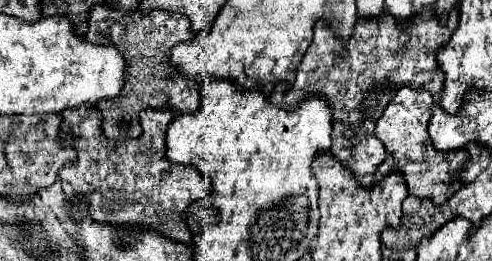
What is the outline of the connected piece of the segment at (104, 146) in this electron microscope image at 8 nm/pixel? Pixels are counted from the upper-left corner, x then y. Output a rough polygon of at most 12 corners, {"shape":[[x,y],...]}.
{"shape":[[89,104],[65,110],[77,160],[65,202],[117,228],[189,244],[185,210],[211,184],[165,158],[169,108],[107,140]]}

